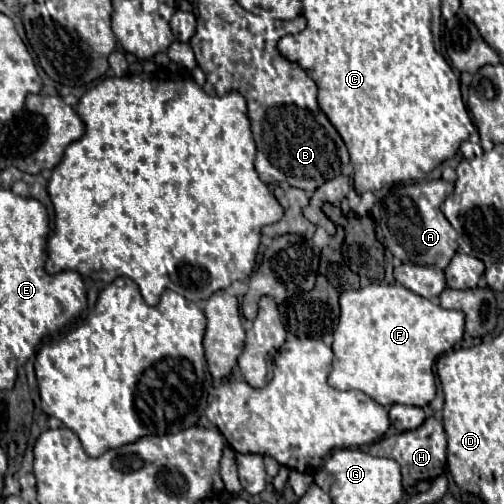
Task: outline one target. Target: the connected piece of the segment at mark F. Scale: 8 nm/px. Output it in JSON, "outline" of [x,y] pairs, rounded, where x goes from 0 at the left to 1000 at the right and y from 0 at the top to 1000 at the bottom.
{"outline":[[[732,563],[708,577],[681,577],[673,589],[673,645],[665,653],[661,677],[661,732],[653,740],[653,764],[669,772],[708,772],[756,800],[760,808],[776,808],[784,800],[847,808],[863,788],[863,744],[855,720],[867,716],[871,704],[895,696],[919,669],[923,625],[915,617],[879,613],[808,569],[788,563]]]}

